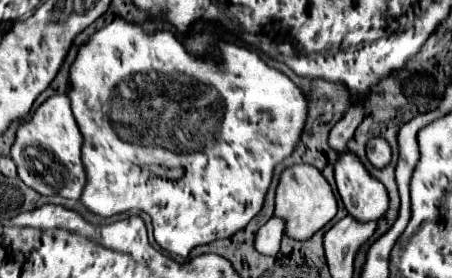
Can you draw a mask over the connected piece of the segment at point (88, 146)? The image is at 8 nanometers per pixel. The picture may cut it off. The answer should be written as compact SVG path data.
M114 19L108 27L94 33L92 39L80 47L78 57L70 67L68 97L72 101L72 113L76 117L76 123L84 135L82 161L88 173L88 185L84 187L80 201L90 211L102 217L110 217L110 215L130 211L130 209L146 211L152 217L154 237L158 245L180 257L188 257L188 253L198 245L206 245L216 239L232 237L240 227L244 227L262 209L264 195L270 187L272 171L278 161L282 161L294 151L296 143L300 141L300 131L304 127L306 113L308 113L308 101L304 93L286 75L282 75L276 69L270 69L256 53L222 41L218 59L212 55L204 59L196 59L182 47L182 43L168 29L156 29L152 33L146 33L142 27L132 25L126 19Z

